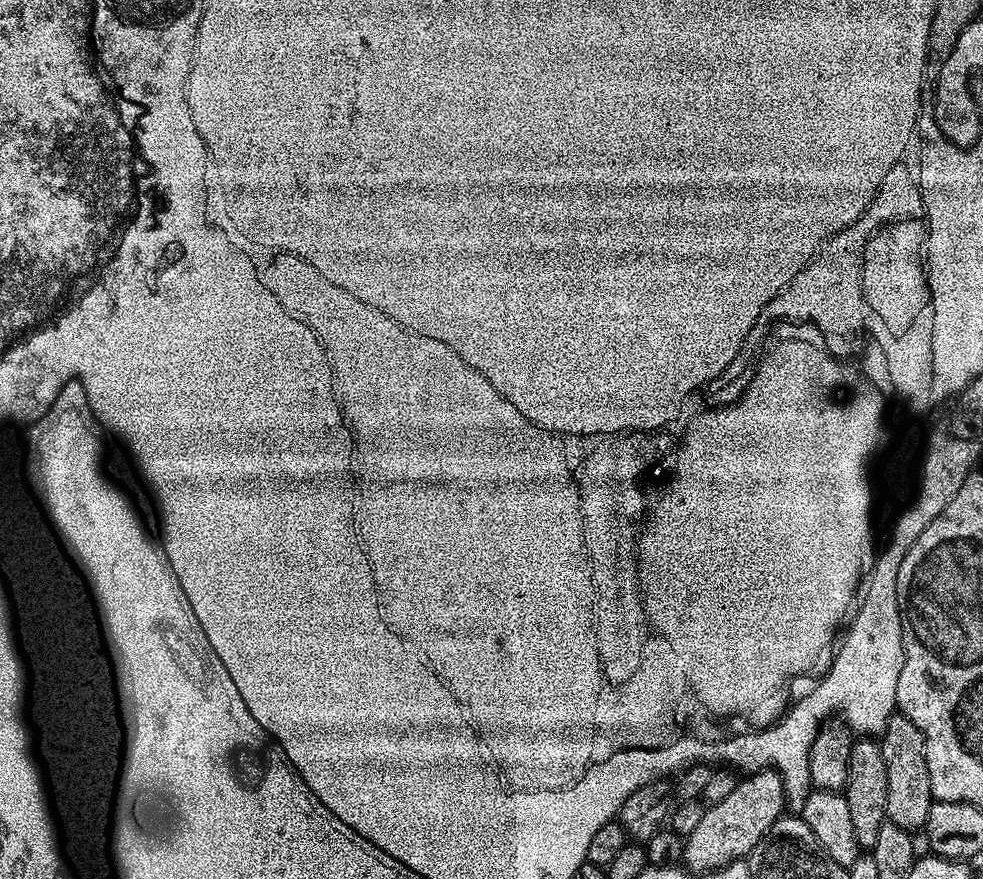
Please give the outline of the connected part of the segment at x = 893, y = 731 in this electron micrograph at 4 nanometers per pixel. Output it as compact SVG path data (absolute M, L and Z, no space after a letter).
M893 714L886 722L878 743L882 750L882 762L886 762L887 823L897 824L909 830L923 829L934 801L930 790L930 772L926 770L922 730L918 730L918 726L910 722L910 718Z

